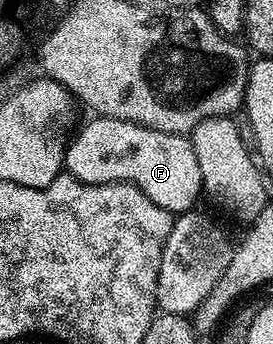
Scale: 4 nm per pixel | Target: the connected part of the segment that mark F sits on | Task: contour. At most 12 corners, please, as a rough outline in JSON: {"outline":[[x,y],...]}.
{"outline":[[95,116],[66,173],[133,184],[172,216],[196,209],[190,137]]}

